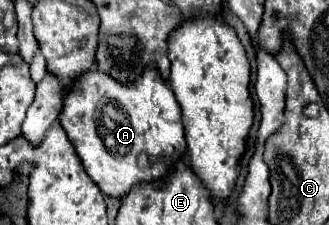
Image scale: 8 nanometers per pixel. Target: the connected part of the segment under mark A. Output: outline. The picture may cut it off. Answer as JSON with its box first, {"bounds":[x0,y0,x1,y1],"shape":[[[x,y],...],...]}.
{"bounds":[59,63,187,197],"shape":[[[95,63],[67,87],[59,123],[81,157],[87,175],[111,197],[123,197],[139,181],[163,177],[167,167],[187,151],[179,103],[153,63],[129,83],[117,81]]]}

